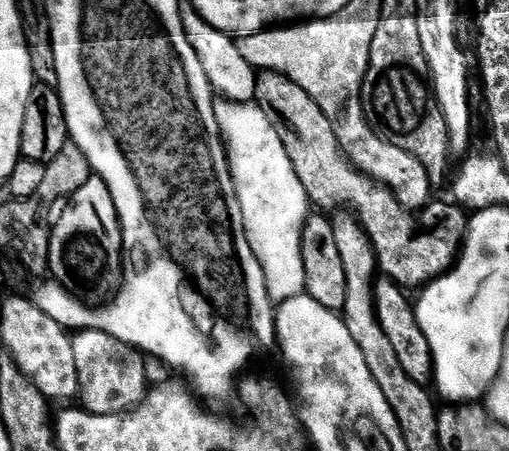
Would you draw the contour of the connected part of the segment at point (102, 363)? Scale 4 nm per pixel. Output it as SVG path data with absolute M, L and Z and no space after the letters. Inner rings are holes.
M79 331L74 344L76 383L86 398L85 410L91 415L116 415L142 402L148 391L146 362L135 348L108 333Z

